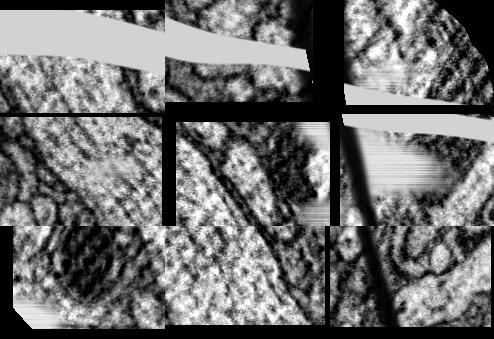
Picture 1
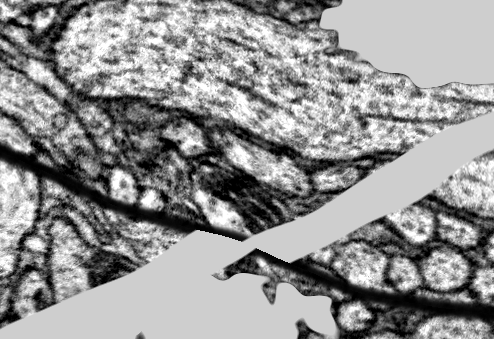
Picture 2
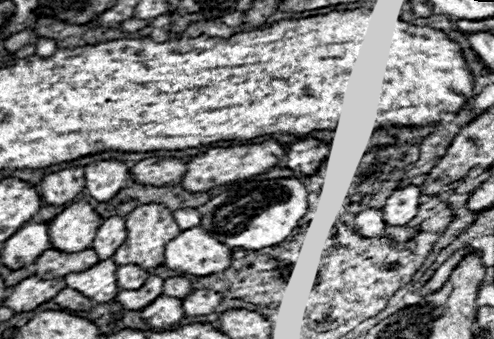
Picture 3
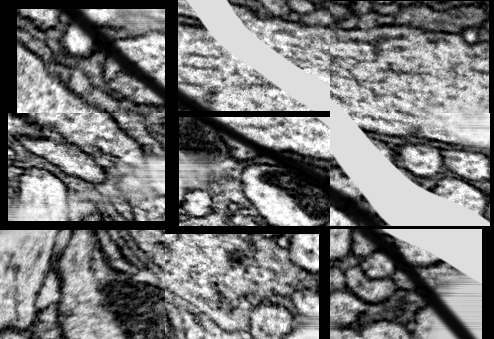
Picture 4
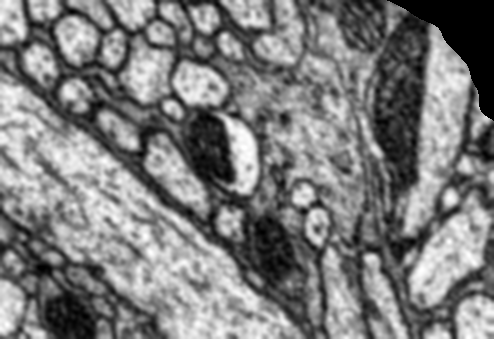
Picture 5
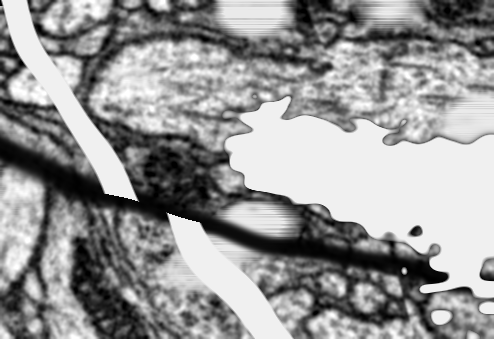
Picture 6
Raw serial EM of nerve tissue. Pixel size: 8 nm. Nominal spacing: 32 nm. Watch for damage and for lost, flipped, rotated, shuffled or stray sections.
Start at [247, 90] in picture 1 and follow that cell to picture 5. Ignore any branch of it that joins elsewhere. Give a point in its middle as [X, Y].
[177, 112]

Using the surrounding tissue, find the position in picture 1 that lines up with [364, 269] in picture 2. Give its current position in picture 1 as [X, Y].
[226, 18]

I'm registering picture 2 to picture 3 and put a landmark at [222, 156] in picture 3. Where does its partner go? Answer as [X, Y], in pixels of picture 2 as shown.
[279, 162]

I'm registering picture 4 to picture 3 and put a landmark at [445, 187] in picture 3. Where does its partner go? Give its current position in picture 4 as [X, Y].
[118, 159]

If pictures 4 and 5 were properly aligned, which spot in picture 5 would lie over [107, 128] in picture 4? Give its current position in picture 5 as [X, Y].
[333, 301]

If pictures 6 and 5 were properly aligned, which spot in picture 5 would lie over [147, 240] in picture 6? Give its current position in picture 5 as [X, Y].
[339, 178]

